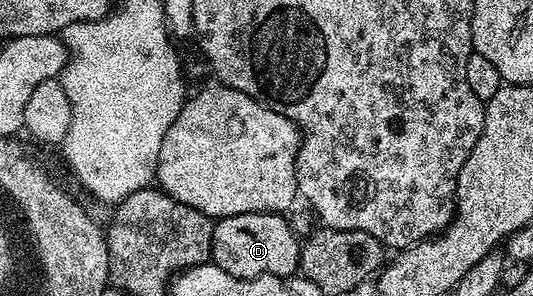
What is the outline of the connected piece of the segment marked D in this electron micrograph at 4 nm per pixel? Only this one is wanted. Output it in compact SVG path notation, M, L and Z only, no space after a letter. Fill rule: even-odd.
M249 212L221 217L215 223L210 255L220 270L241 280L257 276L285 278L300 268L300 239L290 229L285 215L277 212Z

